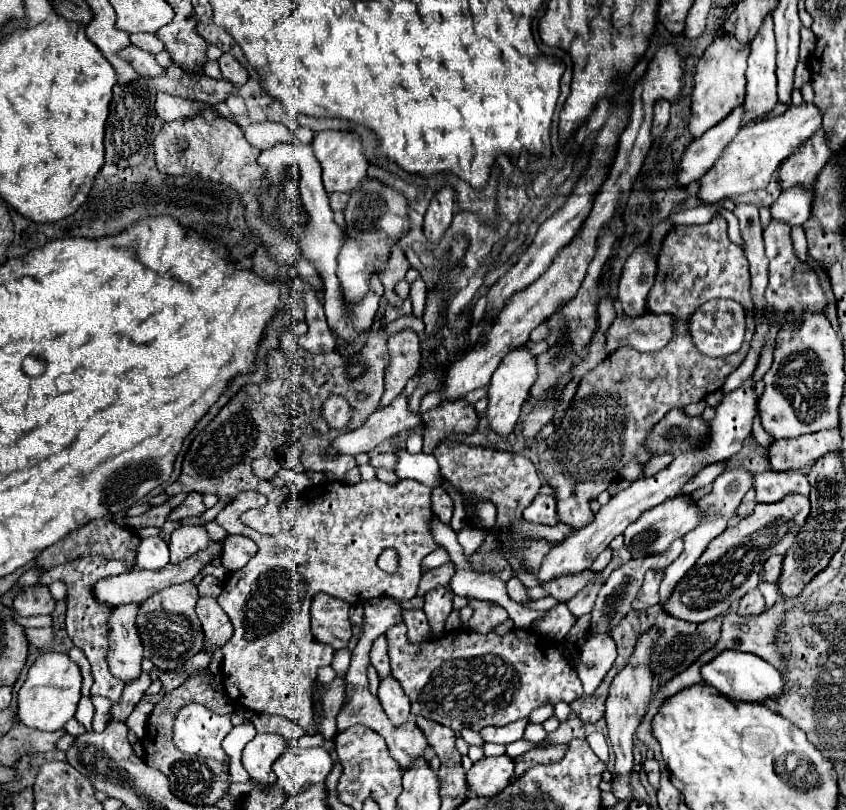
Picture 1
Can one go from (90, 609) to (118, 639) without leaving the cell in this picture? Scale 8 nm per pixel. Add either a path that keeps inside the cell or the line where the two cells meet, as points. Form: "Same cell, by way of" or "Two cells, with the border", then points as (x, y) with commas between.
Two cells, with the border (112, 610), (107, 623), (109, 640), (106, 656), (107, 665), (111, 675), (119, 678), (124, 684)

